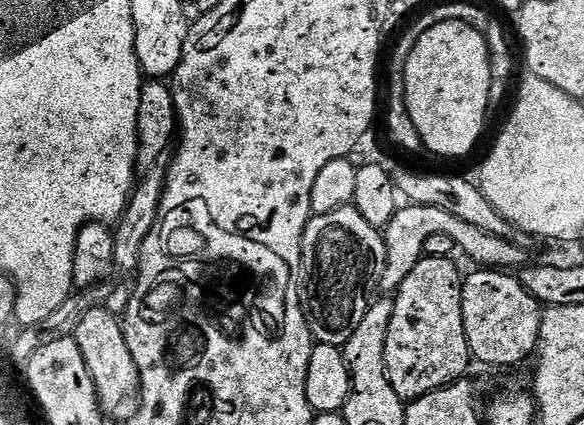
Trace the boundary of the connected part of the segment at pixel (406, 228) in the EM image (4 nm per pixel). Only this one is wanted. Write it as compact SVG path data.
M405 203L398 208L397 213L391 219L391 223L386 225L383 230L385 246L387 247L387 263L383 267L379 286L382 294L396 294L397 288L403 283L403 279L407 279L407 275L411 275L411 271L415 271L421 258L426 256L427 239L431 239L435 235L447 235L451 238L454 246L458 250L461 248L477 267L498 271L517 271L530 264L531 261L528 251L523 246L516 245L516 240L491 235L487 231L479 231L479 227L475 227L471 223L463 223L463 219L455 219L455 215L442 211L440 207Z

